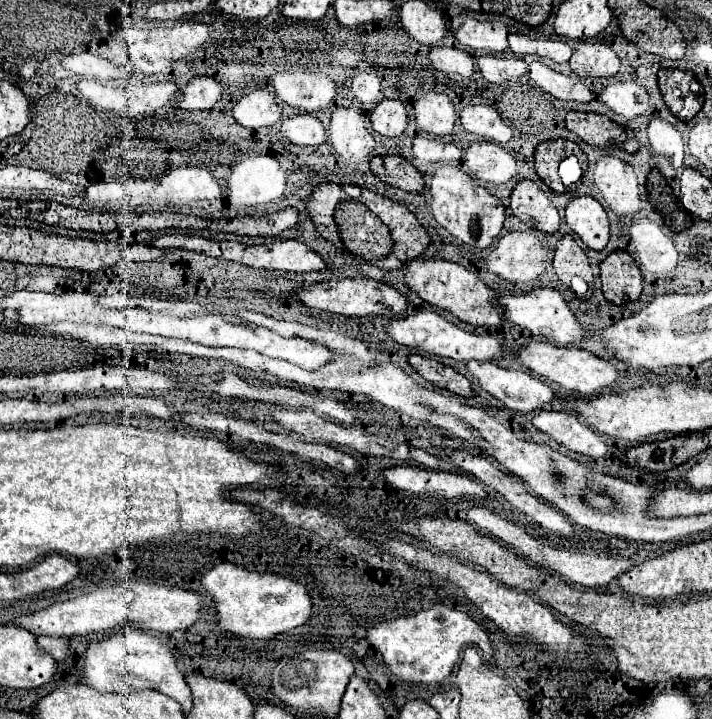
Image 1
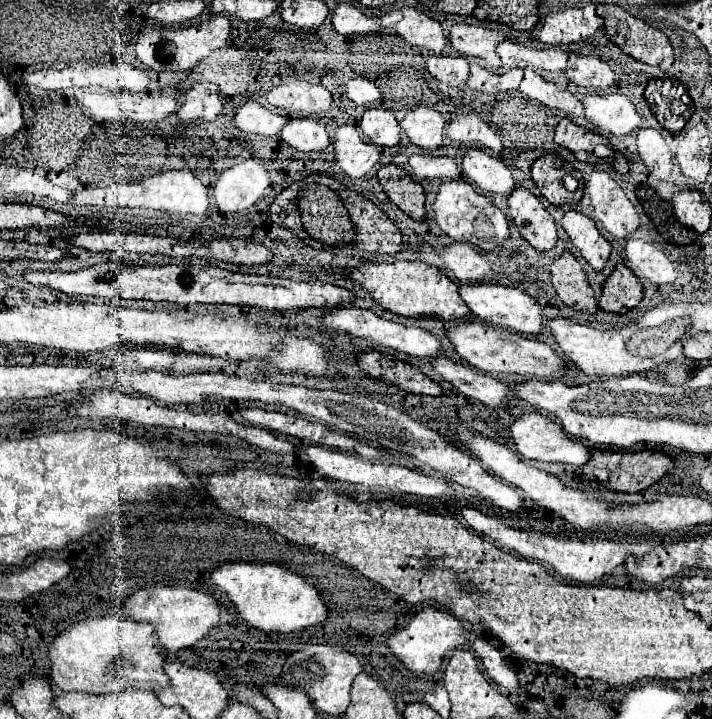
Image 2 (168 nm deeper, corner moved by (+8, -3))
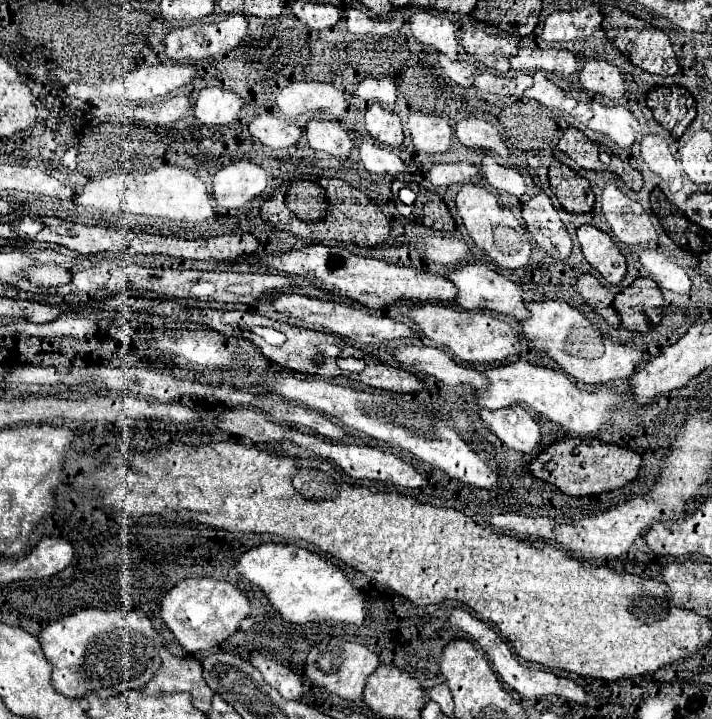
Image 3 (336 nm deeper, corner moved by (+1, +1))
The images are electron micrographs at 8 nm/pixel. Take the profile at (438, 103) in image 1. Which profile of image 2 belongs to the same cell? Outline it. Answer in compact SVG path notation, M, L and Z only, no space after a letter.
M420 105L412 111L412 115L404 115L400 119L400 127L408 135L408 139L422 149L436 149L442 145L444 137L444 119L432 107Z

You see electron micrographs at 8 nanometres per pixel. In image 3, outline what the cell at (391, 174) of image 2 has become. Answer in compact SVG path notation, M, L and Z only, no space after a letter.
M409 185L409 187L417 193L417 201L415 205L403 205L397 197L397 211L403 217L435 231L455 231L455 219L451 217L447 205L441 201L439 195L425 191L417 185Z

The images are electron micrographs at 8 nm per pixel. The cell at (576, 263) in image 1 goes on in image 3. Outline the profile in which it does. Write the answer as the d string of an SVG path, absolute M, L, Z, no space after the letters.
M581 275L577 279L575 287L581 293L581 297L587 301L587 305L595 313L599 313L611 327L615 327L615 329L621 327L621 319L619 319L617 311L613 309L615 295L609 293L605 287L601 287L601 283L593 275Z

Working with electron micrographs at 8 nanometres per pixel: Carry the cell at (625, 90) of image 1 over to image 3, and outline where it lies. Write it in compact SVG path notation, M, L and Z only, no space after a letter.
M593 101L591 109L597 111L597 127L593 127L593 117L587 123L591 131L605 135L621 149L633 145L633 141L637 139L637 135L641 131L641 125L627 107L617 105L617 103L603 105L603 103Z

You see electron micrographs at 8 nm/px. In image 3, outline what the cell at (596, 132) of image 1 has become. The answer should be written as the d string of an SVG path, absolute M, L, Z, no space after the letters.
M569 127L557 145L565 155L575 159L575 163L589 171L599 171L599 147L591 143L579 129Z

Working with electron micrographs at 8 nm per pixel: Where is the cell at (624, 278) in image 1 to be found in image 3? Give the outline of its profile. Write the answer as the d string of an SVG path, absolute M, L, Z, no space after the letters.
M635 279L633 285L621 291L613 301L623 327L631 333L649 333L655 325L659 325L663 305L663 295L651 279Z

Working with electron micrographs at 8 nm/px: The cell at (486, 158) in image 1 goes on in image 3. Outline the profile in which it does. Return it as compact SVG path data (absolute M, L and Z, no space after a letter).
M485 159L483 165L481 165L481 171L487 179L487 183L499 191L507 191L515 197L521 197L525 195L527 187L525 187L525 181L523 177L515 171L515 169L509 169L509 167L503 167L499 165L497 161L491 161L491 159Z

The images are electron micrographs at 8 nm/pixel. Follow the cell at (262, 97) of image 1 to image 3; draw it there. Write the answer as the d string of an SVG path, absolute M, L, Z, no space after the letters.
M268 114L256 116L249 124L249 131L264 145L276 149L293 147L303 135L297 126Z

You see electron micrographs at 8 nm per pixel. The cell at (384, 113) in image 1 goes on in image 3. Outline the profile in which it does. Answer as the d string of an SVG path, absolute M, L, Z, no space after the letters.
M371 105L365 113L365 129L367 133L389 145L389 147L401 147L403 143L403 127L395 113L381 109L379 105Z

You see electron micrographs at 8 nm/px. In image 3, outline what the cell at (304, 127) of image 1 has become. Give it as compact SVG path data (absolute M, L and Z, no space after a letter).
M309 121L305 127L305 135L313 149L327 151L337 157L347 157L355 147L345 129L335 121Z

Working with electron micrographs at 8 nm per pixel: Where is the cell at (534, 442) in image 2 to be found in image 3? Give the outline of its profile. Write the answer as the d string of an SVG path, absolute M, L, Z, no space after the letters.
M511 405L499 411L479 409L477 417L481 417L483 427L493 431L507 447L521 453L537 451L541 431L535 419L521 405Z

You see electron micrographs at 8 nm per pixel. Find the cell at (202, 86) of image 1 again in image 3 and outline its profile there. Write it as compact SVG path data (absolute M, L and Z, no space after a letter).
M207 87L199 93L195 117L203 125L229 125L233 119L237 119L243 105L245 101L231 91L221 87Z

